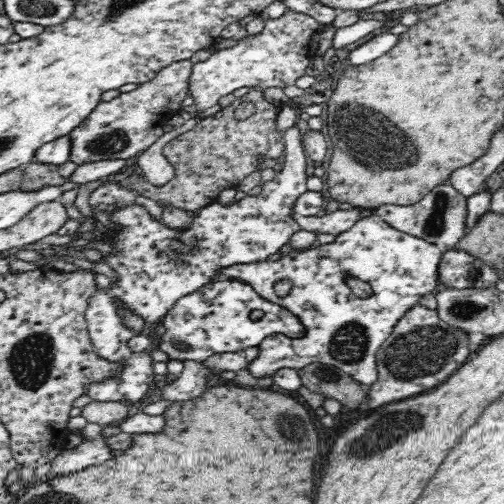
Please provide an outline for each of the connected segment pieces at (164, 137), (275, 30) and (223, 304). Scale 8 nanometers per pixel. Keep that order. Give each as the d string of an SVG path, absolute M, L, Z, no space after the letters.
M189 119L170 132L163 132L160 138L157 138L154 144L151 144L138 159L138 165L143 171L143 176L149 183L154 185L163 185L176 175L174 166L172 166L166 156L163 154L164 147L180 134L192 130L200 119Z
M287 8L280 17L265 20L264 30L260 34L248 34L236 41L234 46L217 49L207 60L193 64L185 78L187 96L194 99L197 112L202 114L206 108L218 104L222 96L244 86L263 90L294 85L318 52L323 29L310 15Z
M238 279L214 280L201 286L193 293L179 298L164 318L160 320L160 325L163 331L158 336L156 347L166 352L170 359L195 360L198 363L211 354L243 351L250 346L258 346L264 338L272 334L282 333L288 337L297 337L303 333L303 326L289 310L273 302L268 302L249 284L240 282Z

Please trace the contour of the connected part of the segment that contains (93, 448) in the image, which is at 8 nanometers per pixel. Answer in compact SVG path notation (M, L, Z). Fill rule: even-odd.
M88 422L82 434L87 441L85 443L70 442L66 449L51 462L48 478L70 476L88 466L96 466L112 458L110 450L104 446L106 438L100 435L102 429L99 424Z

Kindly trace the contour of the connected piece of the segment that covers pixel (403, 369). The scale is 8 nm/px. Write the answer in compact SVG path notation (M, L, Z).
M418 305L408 310L378 350L379 374L376 382L368 386L372 398L370 406L378 408L436 389L469 360L472 352L468 335L464 329L450 326L440 319L437 309Z

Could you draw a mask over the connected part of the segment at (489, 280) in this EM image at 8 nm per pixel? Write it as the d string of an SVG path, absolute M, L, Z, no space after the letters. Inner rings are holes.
M460 249L443 251L438 266L440 281L449 288L494 287L498 270L470 253Z

